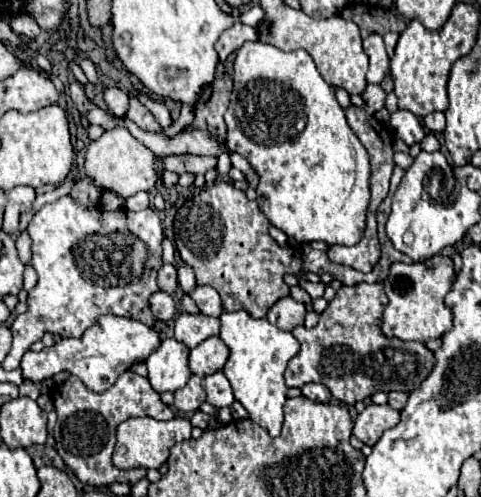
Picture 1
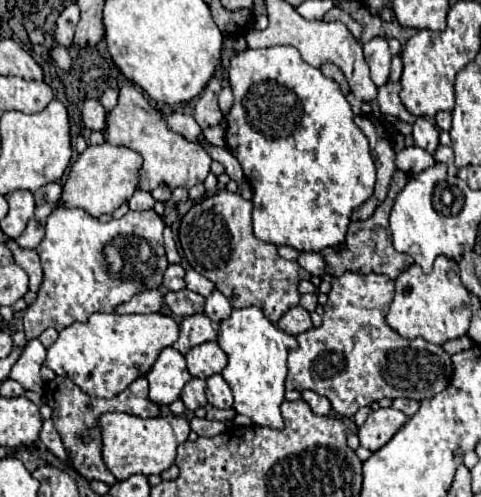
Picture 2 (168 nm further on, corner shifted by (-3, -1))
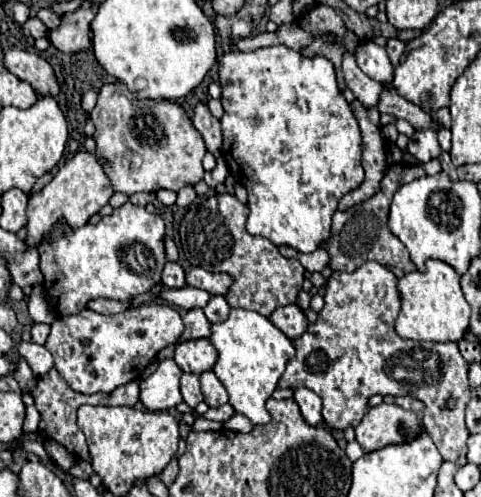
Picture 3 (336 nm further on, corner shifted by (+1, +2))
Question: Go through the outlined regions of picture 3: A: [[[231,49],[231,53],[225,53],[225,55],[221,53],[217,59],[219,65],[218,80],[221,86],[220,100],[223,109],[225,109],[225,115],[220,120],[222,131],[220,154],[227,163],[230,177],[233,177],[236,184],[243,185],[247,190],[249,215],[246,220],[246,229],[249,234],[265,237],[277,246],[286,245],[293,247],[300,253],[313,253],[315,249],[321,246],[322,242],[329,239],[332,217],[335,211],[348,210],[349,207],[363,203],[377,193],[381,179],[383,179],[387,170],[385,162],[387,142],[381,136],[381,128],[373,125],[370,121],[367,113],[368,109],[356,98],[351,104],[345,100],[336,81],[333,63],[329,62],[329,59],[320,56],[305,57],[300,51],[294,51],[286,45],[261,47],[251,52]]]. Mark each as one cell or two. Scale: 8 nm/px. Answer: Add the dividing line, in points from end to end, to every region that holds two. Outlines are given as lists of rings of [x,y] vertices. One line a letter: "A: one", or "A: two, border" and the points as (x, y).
A: two, border (350, 104), (361, 136), (364, 177), (358, 186), (338, 201), (338, 209)

